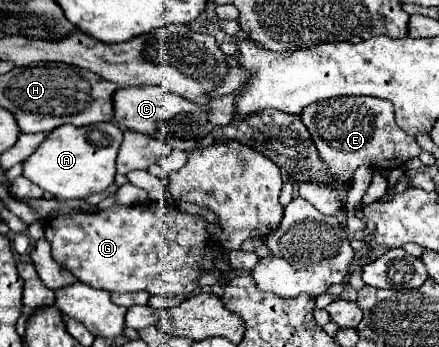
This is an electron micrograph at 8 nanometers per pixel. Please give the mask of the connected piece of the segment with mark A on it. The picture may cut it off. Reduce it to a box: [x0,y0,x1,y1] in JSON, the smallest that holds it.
[24,122,122,200]

